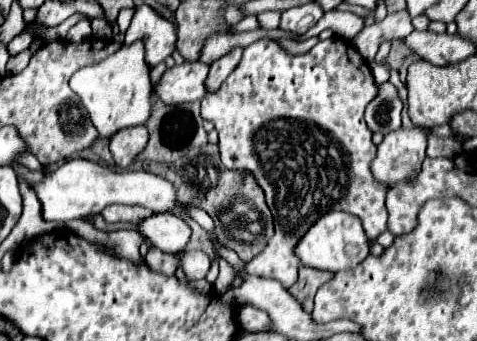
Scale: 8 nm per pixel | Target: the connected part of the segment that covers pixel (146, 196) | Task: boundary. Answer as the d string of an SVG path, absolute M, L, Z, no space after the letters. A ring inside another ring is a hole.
M76 157L60 165L56 171L50 171L44 175L40 183L30 185L36 191L36 197L42 205L42 219L44 221L54 221L54 223L66 223L72 219L80 219L84 215L94 215L100 213L104 207L120 203L120 205L142 205L152 209L154 213L168 211L172 207L182 207L186 213L206 231L214 233L214 219L210 219L202 209L198 207L188 207L180 205L176 201L174 187L148 171L114 171L110 167L98 165L94 161Z

